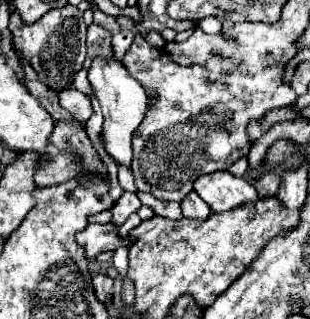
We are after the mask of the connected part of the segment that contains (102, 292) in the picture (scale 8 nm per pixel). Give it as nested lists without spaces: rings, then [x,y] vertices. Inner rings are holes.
[[[97,273],[93,279],[93,285],[95,285],[95,295],[99,297],[99,301],[105,301],[105,297],[109,295],[109,291],[113,287],[113,279],[105,273]]]

